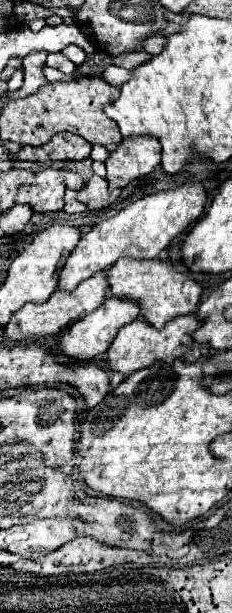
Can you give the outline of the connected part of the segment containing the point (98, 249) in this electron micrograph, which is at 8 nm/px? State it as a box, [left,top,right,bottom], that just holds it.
[59,179,207,291]

